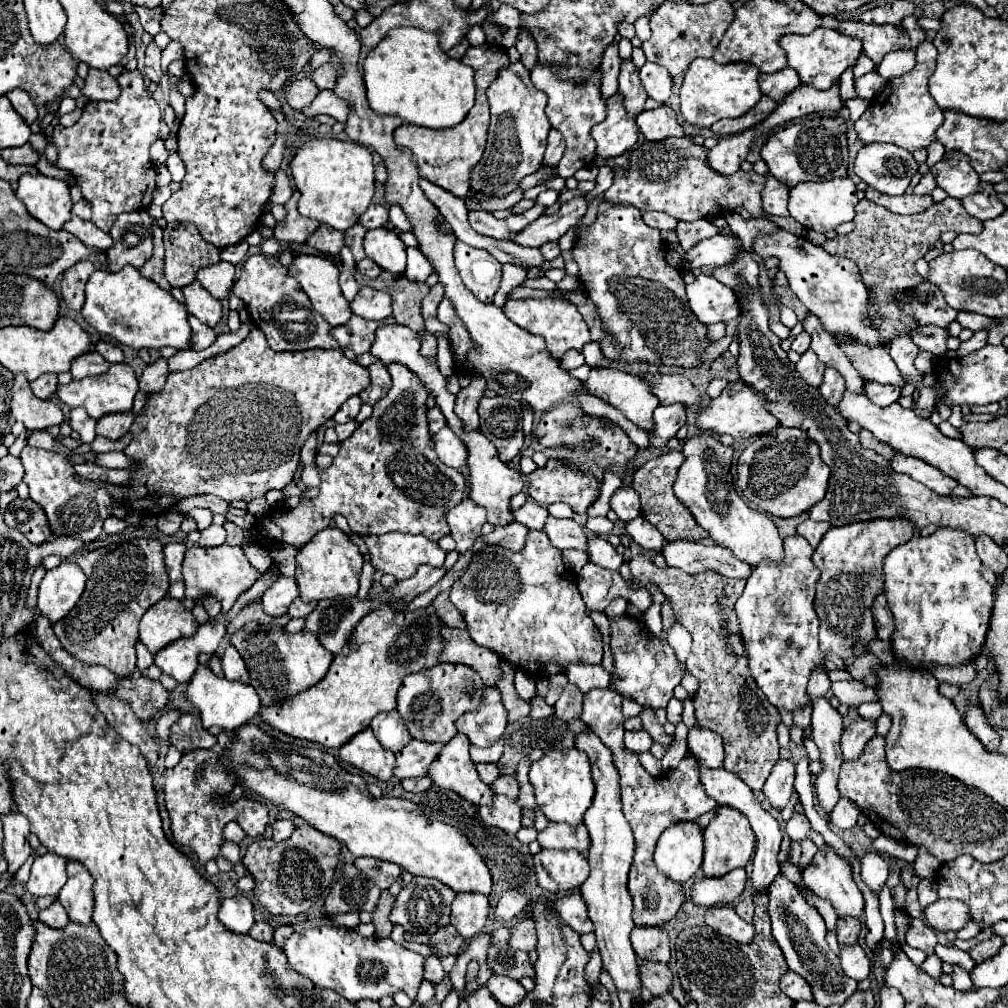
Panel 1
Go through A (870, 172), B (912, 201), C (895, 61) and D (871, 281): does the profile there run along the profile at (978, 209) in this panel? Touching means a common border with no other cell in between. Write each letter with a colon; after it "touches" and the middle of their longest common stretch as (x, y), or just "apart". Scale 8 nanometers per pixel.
A: apart
B: apart
C: apart
D: touches (969, 213)

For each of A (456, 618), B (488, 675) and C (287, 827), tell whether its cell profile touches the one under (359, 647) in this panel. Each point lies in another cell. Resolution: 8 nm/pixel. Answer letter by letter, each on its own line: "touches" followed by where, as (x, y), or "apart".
A: touches (437, 613)
B: touches (443, 643)
C: apart

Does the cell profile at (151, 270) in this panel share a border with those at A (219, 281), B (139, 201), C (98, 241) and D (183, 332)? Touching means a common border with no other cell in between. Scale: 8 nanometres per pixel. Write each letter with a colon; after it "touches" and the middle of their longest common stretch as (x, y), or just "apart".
A: apart
B: apart
C: apart
D: touches (153, 280)

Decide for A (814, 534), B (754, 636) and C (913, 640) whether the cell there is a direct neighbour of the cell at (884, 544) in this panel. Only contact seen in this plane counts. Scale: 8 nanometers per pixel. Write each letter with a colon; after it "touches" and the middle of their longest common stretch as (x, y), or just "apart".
A: touches (822, 538)
B: touches (813, 602)
C: touches (885, 559)

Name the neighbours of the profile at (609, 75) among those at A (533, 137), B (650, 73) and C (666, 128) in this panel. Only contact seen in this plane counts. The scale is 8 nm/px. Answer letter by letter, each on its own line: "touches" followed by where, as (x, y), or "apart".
A: apart
B: apart
C: apart

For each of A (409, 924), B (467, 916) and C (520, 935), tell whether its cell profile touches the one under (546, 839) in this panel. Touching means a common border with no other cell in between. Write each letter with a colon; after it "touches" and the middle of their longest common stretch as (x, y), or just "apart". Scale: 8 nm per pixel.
A: apart
B: apart
C: apart

